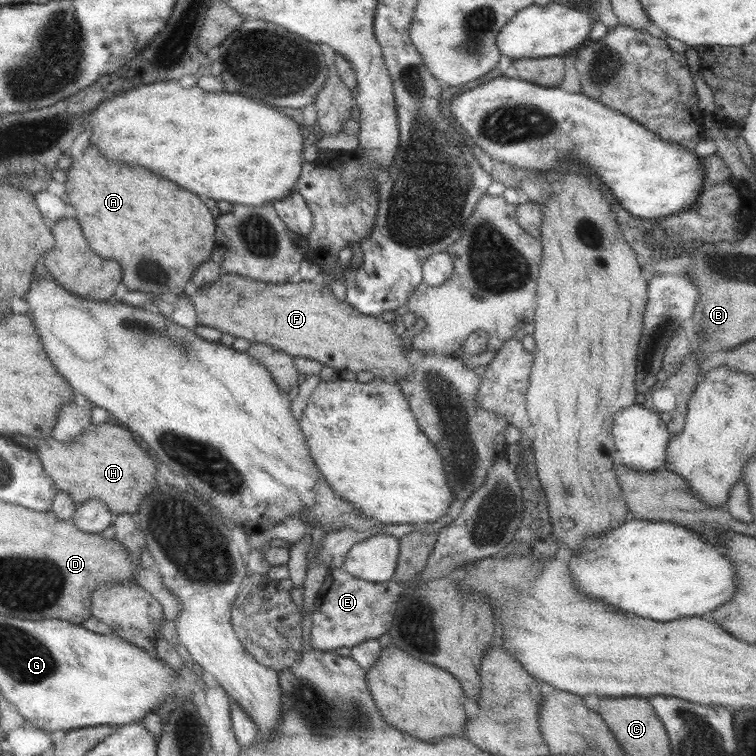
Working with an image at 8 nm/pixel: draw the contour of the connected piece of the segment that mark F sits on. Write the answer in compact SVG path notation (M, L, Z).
M222 273L215 282L201 286L188 296L196 312L199 325L216 328L225 334L245 339L249 343L265 343L294 358L301 356L331 366L337 372L371 372L375 377L395 380L413 372L413 367L400 350L401 336L393 331L393 323L387 323L380 316L358 313L347 302L340 301L331 293L327 283L301 281L268 283L256 281L233 273Z

